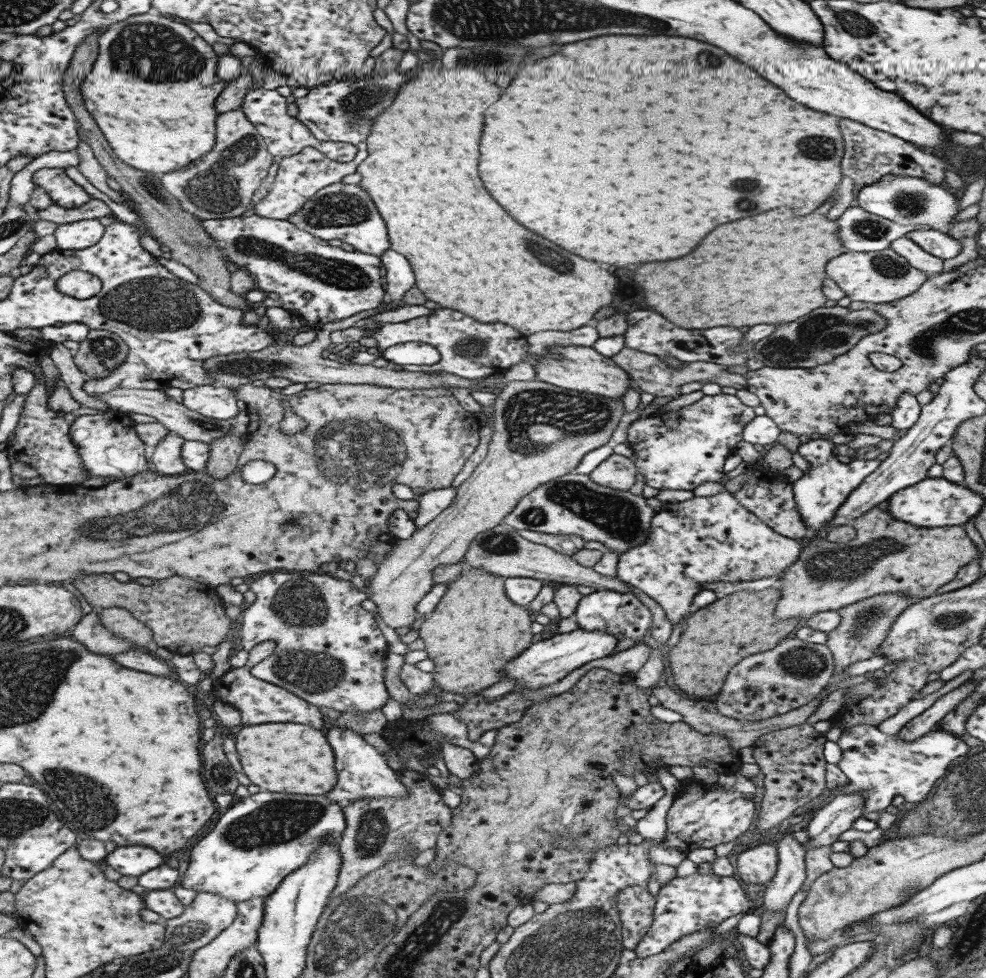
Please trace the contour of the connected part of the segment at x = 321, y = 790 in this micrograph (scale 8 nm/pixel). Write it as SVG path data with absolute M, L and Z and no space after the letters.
M257 724L245 726L235 734L241 772L251 784L285 794L325 795L335 786L337 775L331 747L319 730L299 724Z

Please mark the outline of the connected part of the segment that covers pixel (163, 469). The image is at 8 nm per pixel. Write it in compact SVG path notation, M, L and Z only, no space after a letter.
M165 434L163 440L150 449L151 463L155 465L155 473L173 476L189 472L180 458L183 443L181 436Z

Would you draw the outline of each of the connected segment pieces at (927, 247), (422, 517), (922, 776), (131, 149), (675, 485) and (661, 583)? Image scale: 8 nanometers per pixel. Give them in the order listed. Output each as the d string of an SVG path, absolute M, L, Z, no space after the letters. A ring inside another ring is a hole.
M922 228L905 232L904 237L913 241L921 250L941 260L949 260L961 252L959 240L949 236L947 230Z
M449 486L447 488L433 489L415 496L419 505L412 515L414 526L418 529L431 522L445 507L453 501L455 497L455 488Z
M865 724L846 727L837 739L837 746L841 748L841 759L836 765L849 783L845 783L845 787L841 787L835 794L823 794L815 798L797 813L813 815L839 794L859 794L863 798L862 814L890 810L895 796L904 798L906 805L922 802L929 790L945 776L951 762L967 755L970 748L963 740L947 731L931 730L917 739L905 741Z
M154 11L145 12L145 14L135 14L129 16L125 20L109 24L105 27L98 38L98 55L93 61L90 71L87 72L83 82L79 84L79 93L83 99L85 110L93 118L94 124L99 128L101 134L105 137L109 146L112 148L115 156L119 158L126 166L131 166L135 170L143 170L143 172L160 176L164 172L173 172L173 170L181 170L183 166L191 164L196 158L207 154L213 148L215 142L215 124L219 116L219 112L213 107L215 98L223 92L223 88L228 82L219 81L219 77L215 74L217 66L217 56L211 49L211 45L207 44L199 37L191 28L187 27L180 20L165 18L161 14ZM159 58L167 64L163 64L159 68Z
M715 394L703 396L690 406L685 406L677 412L659 411L644 418L637 418L627 426L626 443L633 454L630 460L644 478L644 484L651 488L667 488L669 490L692 491L702 482L724 481L723 464L728 456L735 453L737 442L741 442L743 424L749 422L755 414L749 406L744 406L735 396Z
M719 491L715 495L707 497L693 497L683 500L683 502L672 502L672 503L662 503L659 511L655 511L653 517L651 517L651 522L649 525L649 533L647 533L647 539L645 543L635 546L633 548L627 549L623 553L618 554L618 561L615 570L615 576L620 581L626 582L635 588L641 590L651 597L653 601L659 605L663 610L663 613L667 615L667 619L671 621L672 627L677 627L677 625L682 626L687 620L691 612L691 602L693 596L701 590L701 584L709 584L709 582L745 582L747 580L757 580L758 578L769 578L769 576L781 575L781 573L788 568L792 562L798 559L799 553L801 552L800 540L790 539L781 536L780 534L774 533L773 530L769 529L764 522L761 522L753 513L750 513L739 504L737 499L733 498L731 493L727 491Z

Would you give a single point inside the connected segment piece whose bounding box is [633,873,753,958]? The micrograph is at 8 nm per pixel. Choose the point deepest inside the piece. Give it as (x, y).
(684, 905)

